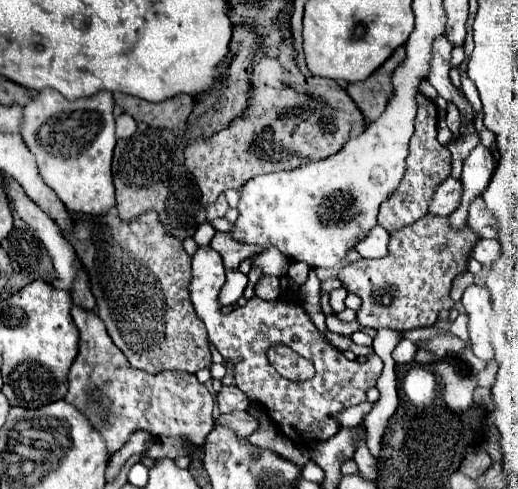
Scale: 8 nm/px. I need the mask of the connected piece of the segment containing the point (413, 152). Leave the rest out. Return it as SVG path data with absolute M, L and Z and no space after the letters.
M422 93L416 97L418 101L418 115L416 115L416 131L410 141L410 155L408 155L408 169L400 183L400 187L380 205L378 225L386 231L396 231L400 227L412 225L420 217L428 213L428 205L434 197L434 189L450 175L452 169L452 155L446 147L436 141L436 105L428 101Z

